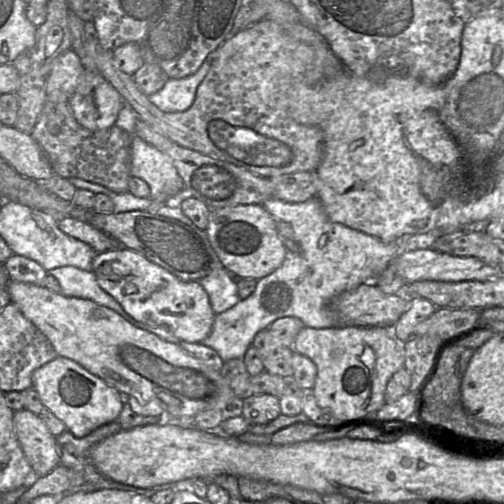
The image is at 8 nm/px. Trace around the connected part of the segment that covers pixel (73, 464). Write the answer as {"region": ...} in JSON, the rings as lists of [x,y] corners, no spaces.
{"region":[[[118,421],[102,425],[82,438],[77,438],[66,430],[56,437],[61,457],[60,464],[69,468],[74,474],[86,476],[95,488],[124,489],[128,492],[134,492],[130,490],[130,485],[121,484],[105,477],[96,469],[90,459],[92,447],[121,430],[122,427]]]}

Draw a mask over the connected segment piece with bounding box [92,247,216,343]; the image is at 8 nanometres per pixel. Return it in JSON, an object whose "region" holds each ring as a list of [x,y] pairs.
{"region":[[[124,247],[97,253],[92,271],[98,285],[134,320],[164,328],[183,342],[202,343],[210,334],[216,315],[198,281],[183,280],[140,253]]]}

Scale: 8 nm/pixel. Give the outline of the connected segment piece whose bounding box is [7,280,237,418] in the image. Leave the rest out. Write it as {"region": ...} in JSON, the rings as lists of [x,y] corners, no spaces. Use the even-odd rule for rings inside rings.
{"region":[[[9,280],[7,290],[10,302],[46,336],[57,356],[73,360],[122,395],[158,400],[169,416],[192,418],[205,410],[224,410],[237,398],[220,371],[203,364],[180,345],[133,326],[105,306],[13,280]]]}

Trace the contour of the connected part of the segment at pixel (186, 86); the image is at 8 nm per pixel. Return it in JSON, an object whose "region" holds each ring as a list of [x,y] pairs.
{"region":[[[209,54],[194,74],[180,79],[169,79],[156,93],[149,96],[150,102],[163,112],[188,110],[196,97],[196,91],[211,67]]]}

